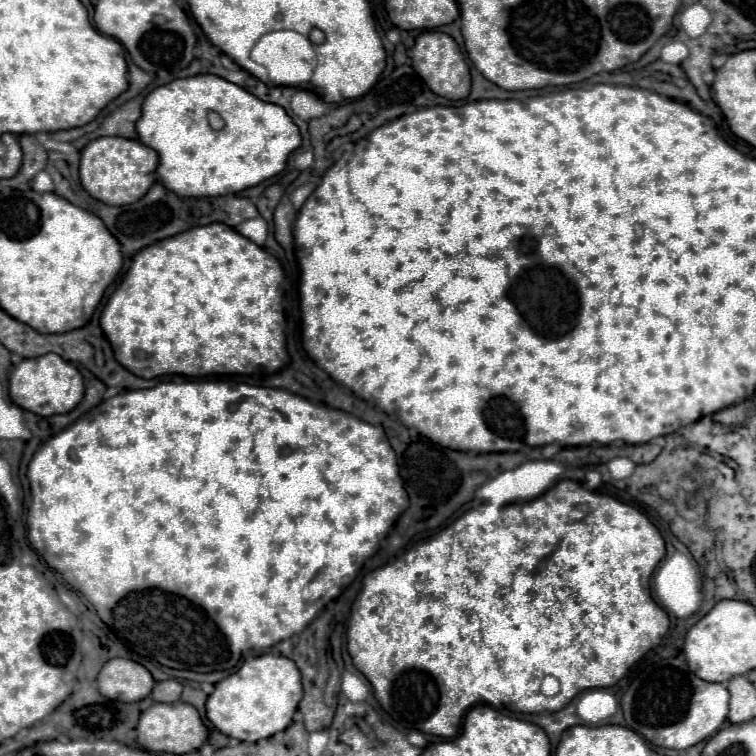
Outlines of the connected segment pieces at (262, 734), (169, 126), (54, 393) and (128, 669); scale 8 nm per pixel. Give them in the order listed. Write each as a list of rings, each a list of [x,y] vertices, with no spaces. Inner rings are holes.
[[[261,654],[245,660],[235,674],[215,684],[215,692],[207,698],[207,718],[219,732],[231,738],[257,742],[285,730],[291,724],[301,696],[301,674],[293,660],[275,654]]]
[[[213,74],[179,78],[153,90],[143,102],[143,114],[137,120],[137,134],[145,146],[153,148],[159,154],[157,178],[163,182],[163,186],[187,198],[223,196],[251,188],[279,174],[285,168],[289,154],[301,146],[299,128],[281,106],[265,104],[237,84],[231,84]],[[209,110],[217,112],[225,120],[225,126],[217,132],[211,130],[207,122]]]
[[[45,354],[37,358],[27,358],[21,364],[17,364],[9,378],[9,396],[11,400],[37,416],[53,416],[53,414],[67,414],[71,412],[85,394],[85,382],[81,372],[65,362],[57,354]]]
[[[113,658],[109,660],[99,676],[99,692],[109,700],[119,702],[137,702],[149,696],[155,686],[153,676],[149,670],[133,660],[127,658]]]

